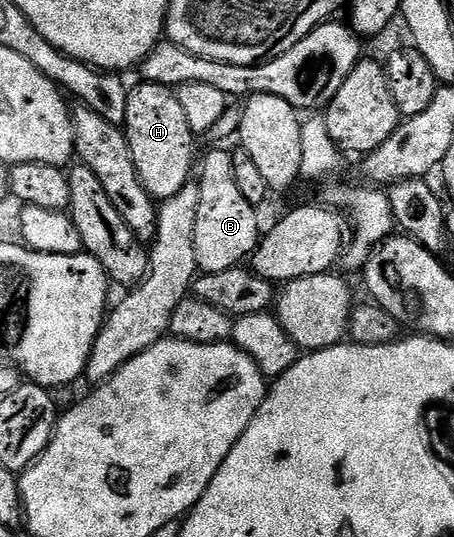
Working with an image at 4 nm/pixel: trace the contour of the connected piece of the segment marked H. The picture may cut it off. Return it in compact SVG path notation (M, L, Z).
M150 81L134 84L129 90L123 128L141 185L161 203L179 195L183 187L190 184L192 177L189 176L192 173L194 176L193 156L197 145L193 142L195 134L191 123L187 123L187 111L183 111L183 103L179 103L176 92Z

